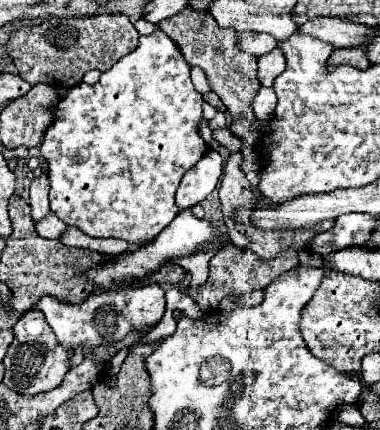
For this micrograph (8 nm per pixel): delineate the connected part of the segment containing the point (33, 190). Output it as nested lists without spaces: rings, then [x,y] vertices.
[[[41,175],[41,177],[35,177],[31,187],[29,187],[29,193],[31,193],[31,215],[33,215],[33,221],[39,221],[43,217],[47,217],[51,213],[51,207],[49,207],[49,199],[47,199],[47,193],[43,193],[43,185],[49,185],[47,181],[47,175]]]

